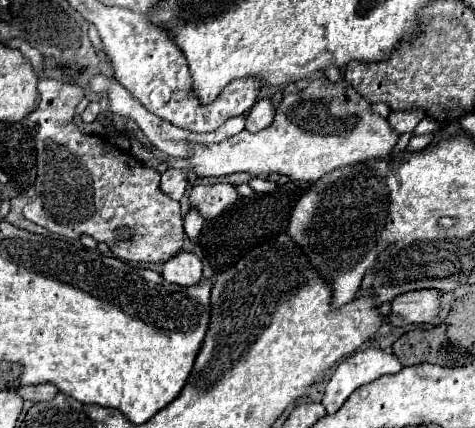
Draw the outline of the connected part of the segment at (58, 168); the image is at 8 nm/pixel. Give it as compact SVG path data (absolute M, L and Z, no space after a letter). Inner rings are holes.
M40 79L38 93L40 103L26 119L36 143L36 199L24 207L24 217L68 239L86 233L104 241L122 261L158 263L180 251L186 235L180 203L162 193L160 173L76 127L74 109L86 95L80 85Z

